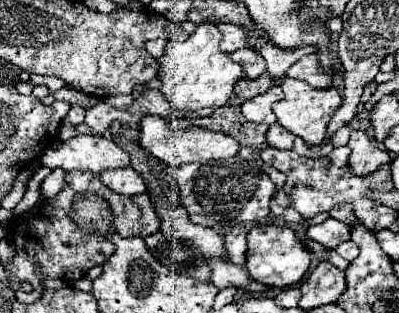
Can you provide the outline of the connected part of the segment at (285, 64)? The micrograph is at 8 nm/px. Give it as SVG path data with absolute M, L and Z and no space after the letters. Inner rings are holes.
M260 37L260 54L266 62L267 72L274 81L281 79L291 65L297 62L305 55L315 52L313 47L305 47L297 51L283 51L278 47L271 46L268 43L262 43L264 38Z

